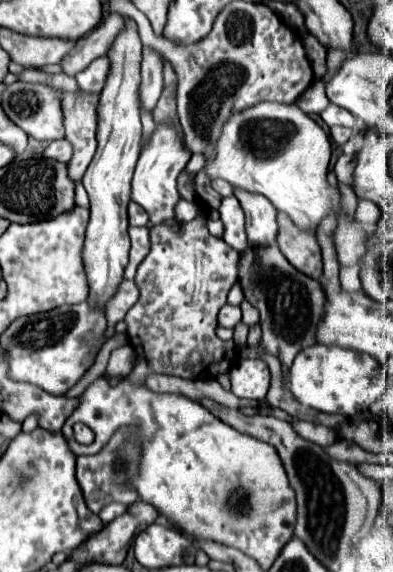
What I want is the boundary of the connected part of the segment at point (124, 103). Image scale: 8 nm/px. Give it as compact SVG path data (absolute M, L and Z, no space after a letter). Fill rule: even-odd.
M125 18L125 28L113 40L107 58L111 62L105 88L99 94L97 108L97 154L89 164L83 186L91 200L91 220L85 234L83 262L89 282L91 306L105 306L123 280L129 256L129 220L127 204L131 200L131 178L139 158L141 120L139 120L139 84L141 84L141 40L133 18Z

